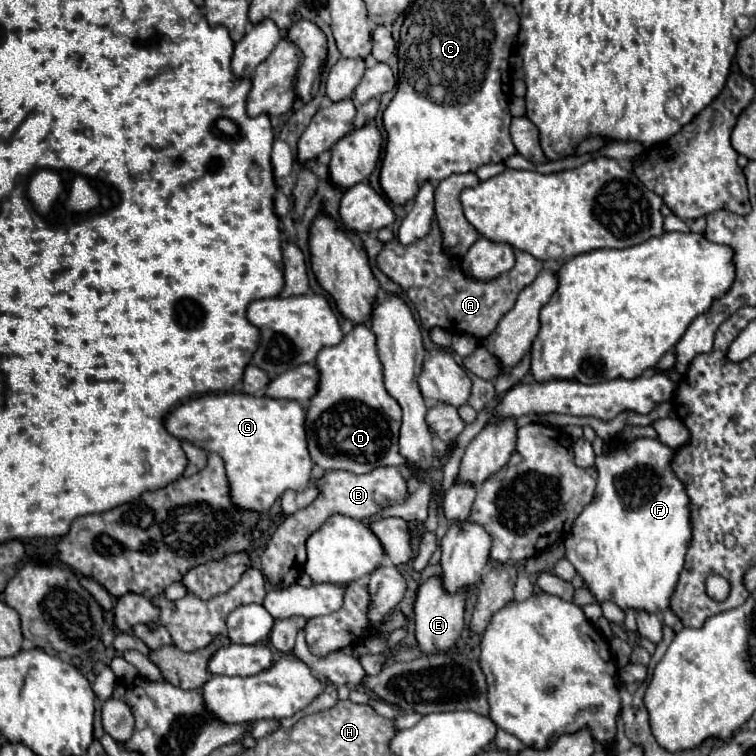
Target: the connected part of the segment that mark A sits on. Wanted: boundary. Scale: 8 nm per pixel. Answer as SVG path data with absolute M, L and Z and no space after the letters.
M432 221L430 233L410 245L402 245L398 239L386 243L378 255L378 267L404 289L408 301L420 313L420 321L426 329L442 327L450 333L486 339L496 329L500 317L514 307L518 293L538 277L544 261L532 257L530 253L516 251L516 265L510 271L488 281L466 277L460 261L442 251L440 227Z

